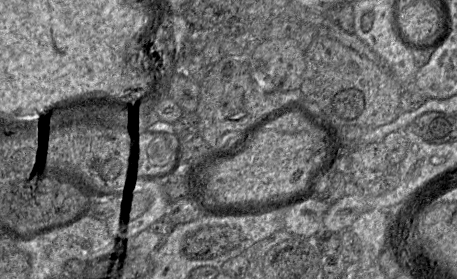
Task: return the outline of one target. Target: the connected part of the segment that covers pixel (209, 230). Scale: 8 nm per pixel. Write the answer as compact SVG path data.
M229 226L204 227L189 234L184 253L195 259L209 259L224 254L243 241L243 234Z

